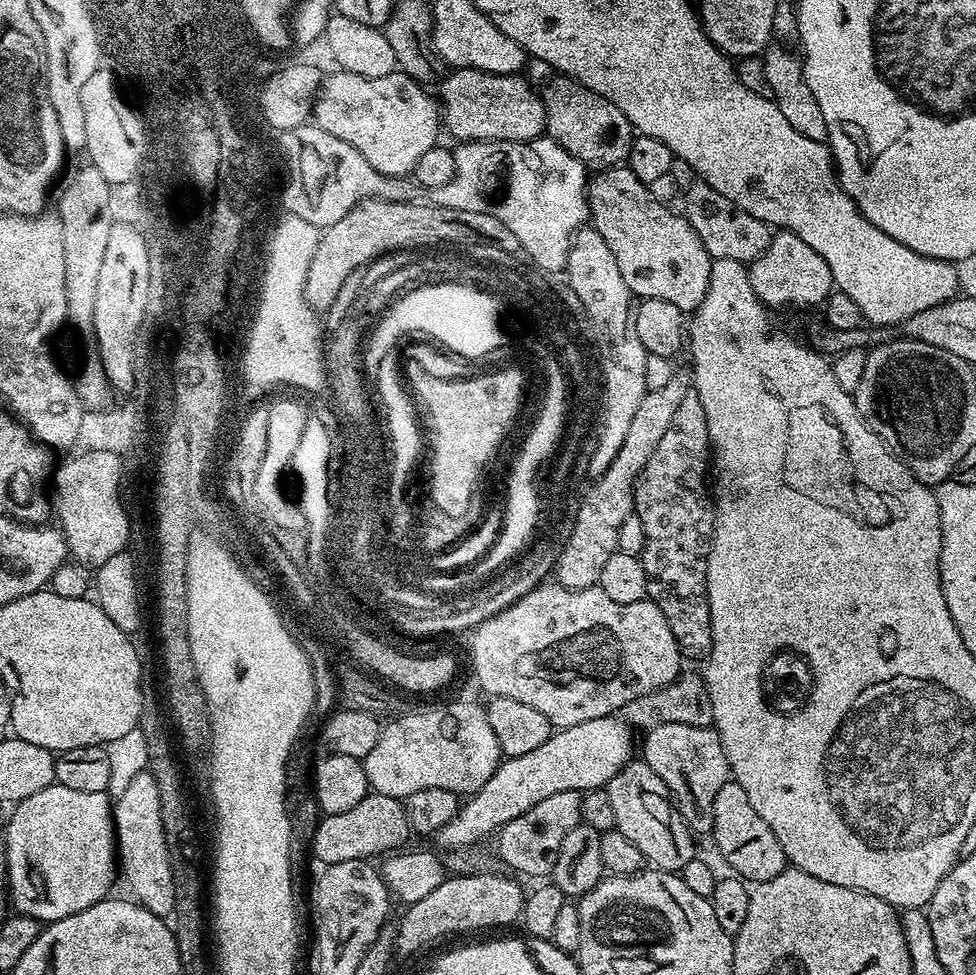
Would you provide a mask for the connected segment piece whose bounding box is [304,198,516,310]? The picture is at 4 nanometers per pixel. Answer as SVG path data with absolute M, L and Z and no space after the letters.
M411 198L363 200L358 202L358 206L354 206L354 210L350 210L350 214L334 222L334 226L321 231L318 250L314 252L314 258L310 262L308 277L304 279L304 299L316 310L328 308L332 303L335 305L363 264L368 264L395 248L431 249L439 240L477 241L478 238L494 240L504 248L516 246L514 234L510 234L510 230L506 230L506 226L502 226L502 222L498 222L498 218L490 214L478 214L474 210L454 210L431 202L415 204Z

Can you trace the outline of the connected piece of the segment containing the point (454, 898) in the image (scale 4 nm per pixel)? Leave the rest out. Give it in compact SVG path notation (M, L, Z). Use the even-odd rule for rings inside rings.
M476 872L473 876L449 875L431 894L426 894L418 902L407 905L404 911L404 925L399 925L396 934L395 951L404 956L412 956L447 936L460 936L463 932L476 932L479 928L496 928L499 924L516 924L520 919L520 912L524 908L525 889L520 889L521 881L511 875L499 876L496 872Z

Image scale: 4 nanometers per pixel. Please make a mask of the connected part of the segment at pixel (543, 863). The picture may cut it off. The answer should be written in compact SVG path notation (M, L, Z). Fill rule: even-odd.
M562 790L562 794L550 794L538 806L530 806L526 814L518 814L510 822L502 825L496 840L496 852L500 860L513 873L524 876L547 877L552 871L554 862L558 862L558 850L562 846L566 834L574 830L582 822L582 796L574 790Z

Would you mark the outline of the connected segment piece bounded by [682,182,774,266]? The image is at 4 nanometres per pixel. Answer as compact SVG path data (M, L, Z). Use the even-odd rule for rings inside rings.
M694 182L686 189L683 196L683 215L713 260L734 258L734 262L742 262L747 266L763 254L766 246L770 246L774 235L773 229L758 218L754 218L754 214L746 214L742 206L734 206L734 202L730 202L726 194L718 194L714 186Z

